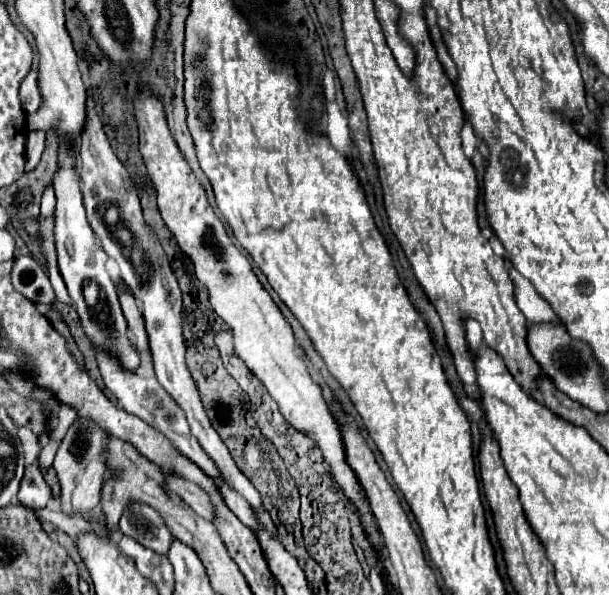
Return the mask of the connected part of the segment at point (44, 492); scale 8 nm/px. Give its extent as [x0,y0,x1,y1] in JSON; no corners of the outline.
[19,460,53,508]

